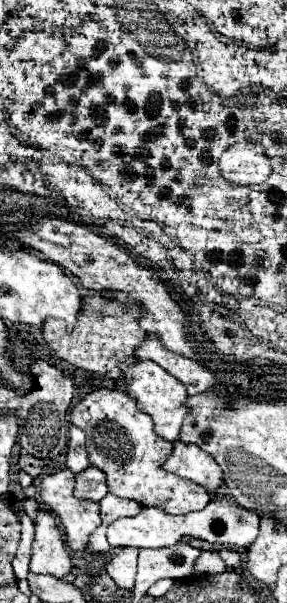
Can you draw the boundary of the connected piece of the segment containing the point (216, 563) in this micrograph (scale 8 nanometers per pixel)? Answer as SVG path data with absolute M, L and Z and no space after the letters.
M202 552L198 556L198 562L194 562L194 574L220 574L226 572L226 564L222 562L218 552Z

